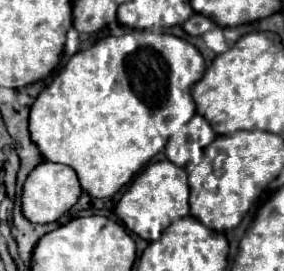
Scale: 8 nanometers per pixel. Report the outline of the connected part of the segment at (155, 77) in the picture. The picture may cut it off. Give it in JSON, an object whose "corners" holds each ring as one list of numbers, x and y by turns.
{"corners":[[131,31,121,37,103,37,93,47,75,53,63,71,35,99,29,115,29,133,45,161,75,169,79,183,91,197,111,197,127,185,171,137,171,119,185,125,195,115,191,87,203,77,205,61,187,41,155,31]]}

